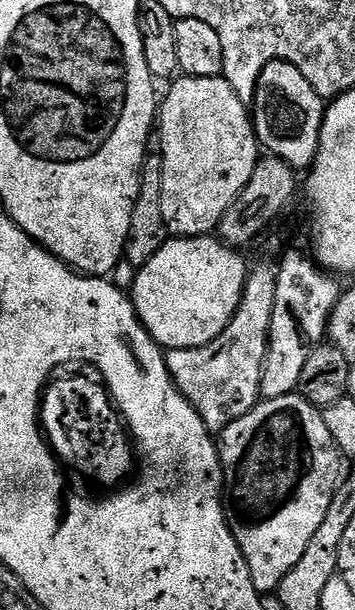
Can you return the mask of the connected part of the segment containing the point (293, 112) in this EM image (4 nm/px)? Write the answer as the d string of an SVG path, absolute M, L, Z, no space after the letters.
M273 60L259 74L257 89L251 101L253 132L257 143L268 155L277 156L295 170L308 169L312 164L321 133L321 120L325 117L326 101L291 66L282 60Z

